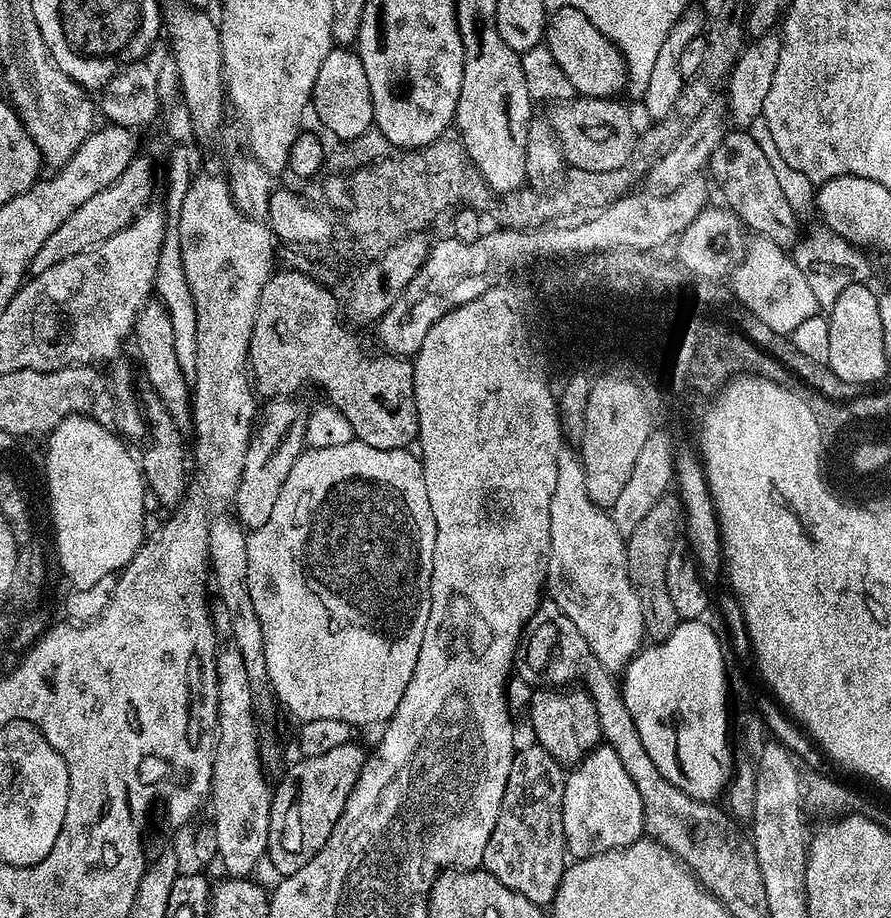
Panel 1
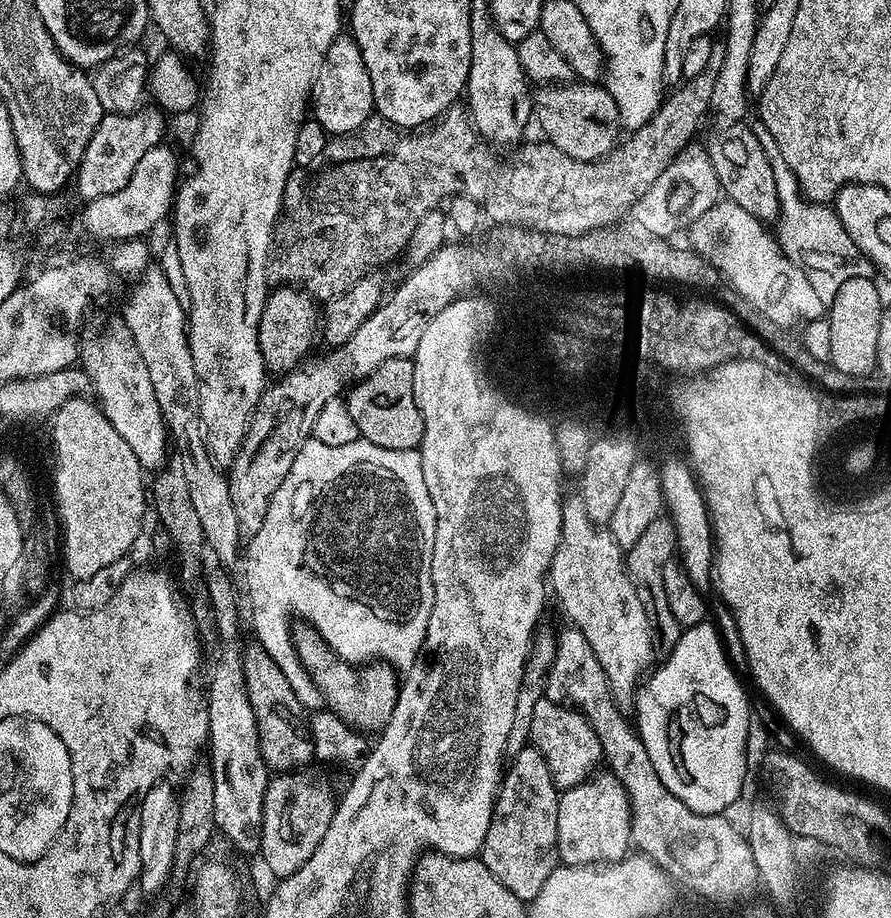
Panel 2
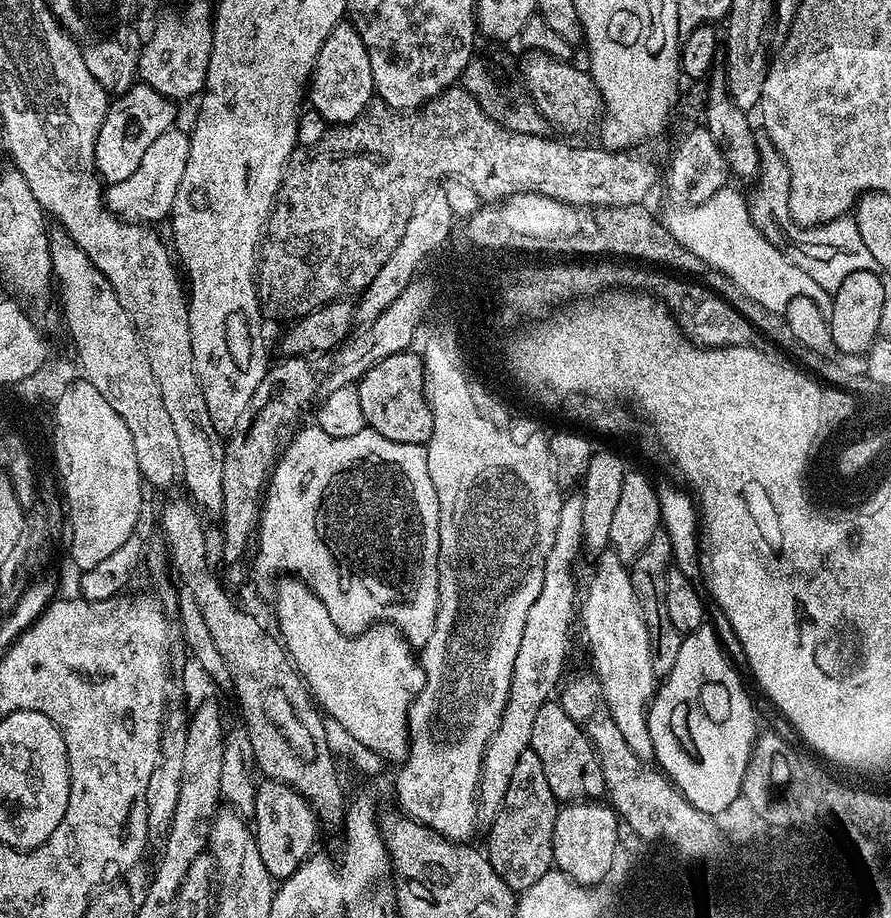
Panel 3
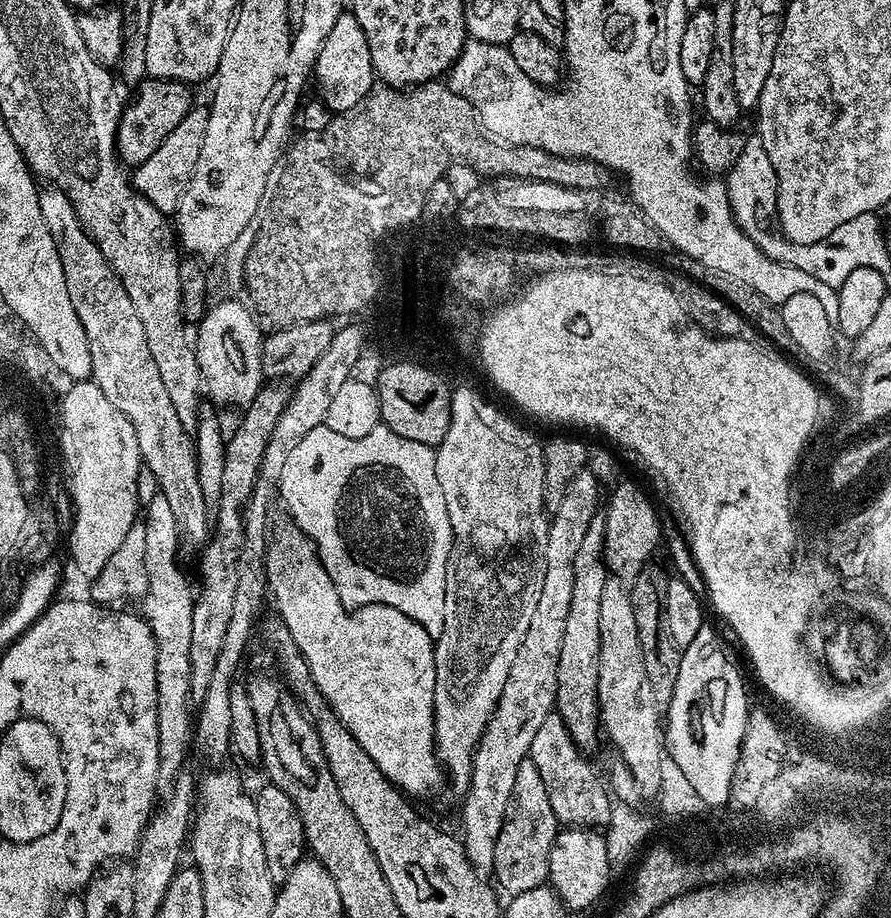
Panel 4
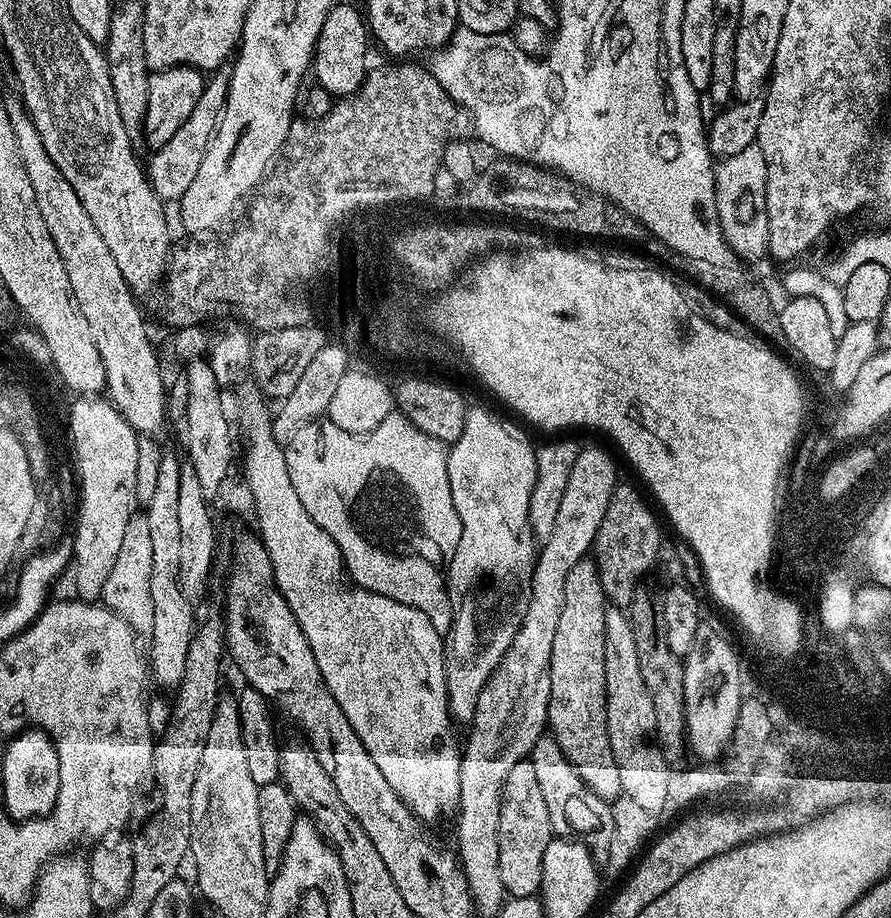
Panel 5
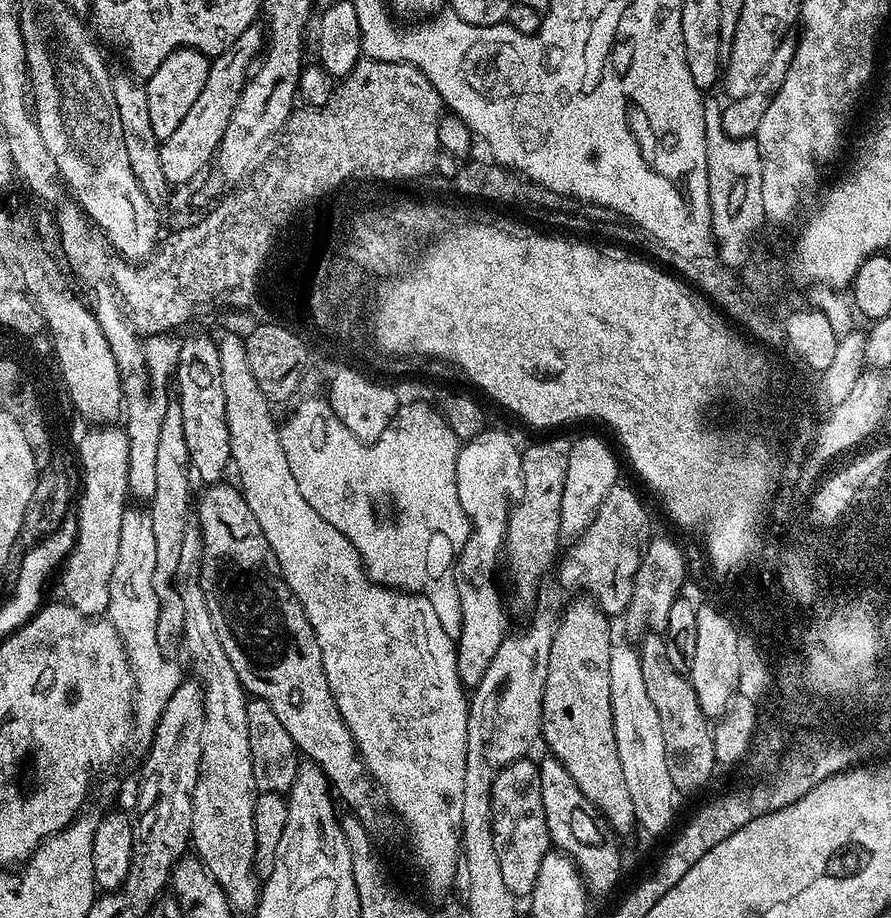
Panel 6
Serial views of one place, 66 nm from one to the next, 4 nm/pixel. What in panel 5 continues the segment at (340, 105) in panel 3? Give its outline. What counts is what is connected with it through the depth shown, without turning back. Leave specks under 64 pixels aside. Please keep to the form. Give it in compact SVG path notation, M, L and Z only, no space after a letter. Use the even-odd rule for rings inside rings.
M335 3L319 31L313 52L312 74L317 78L317 85L336 98L355 93L368 73L368 44L370 45L370 33L363 13L350 4Z

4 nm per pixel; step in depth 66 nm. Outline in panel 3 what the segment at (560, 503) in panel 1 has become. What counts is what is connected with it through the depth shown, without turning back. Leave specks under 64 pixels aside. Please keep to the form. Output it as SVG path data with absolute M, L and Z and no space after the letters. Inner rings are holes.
M609 550L595 561L596 569L588 576L588 581L583 581L582 591L578 596L578 624L584 627L584 636L588 639L588 652L592 655L592 668L596 680L600 683L600 689L604 695L606 706L610 710L610 718L614 718L615 725L618 726L618 731L622 733L622 738L626 738L627 745L630 750L634 750L634 754L642 761L648 762L653 759L652 743L650 742L650 730L648 729L648 705L658 687L658 677L654 674L654 666L650 666L650 634L646 630L646 624L642 618L642 612L638 606L638 600L634 598L634 586L632 585L631 571L626 567L625 561L616 557L615 551Z

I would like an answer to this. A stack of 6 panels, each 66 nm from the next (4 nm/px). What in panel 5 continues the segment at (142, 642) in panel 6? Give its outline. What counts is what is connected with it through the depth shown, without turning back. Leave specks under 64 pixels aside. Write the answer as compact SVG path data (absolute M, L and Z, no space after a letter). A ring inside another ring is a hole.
M133 514L126 522L126 534L118 558L114 558L114 570L104 583L102 597L104 607L117 612L137 634L148 634L154 622L154 606L150 602L150 522L147 515Z

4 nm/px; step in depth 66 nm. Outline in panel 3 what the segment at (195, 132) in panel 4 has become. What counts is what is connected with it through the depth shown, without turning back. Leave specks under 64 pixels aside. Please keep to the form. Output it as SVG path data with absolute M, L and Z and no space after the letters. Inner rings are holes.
M173 130L162 134L149 146L142 162L138 162L138 170L126 178L121 184L110 184L106 188L106 207L114 216L127 220L129 224L155 225L155 220L167 221L172 214L174 194L178 194L178 182L182 182L182 174L186 174L188 161L187 131Z

